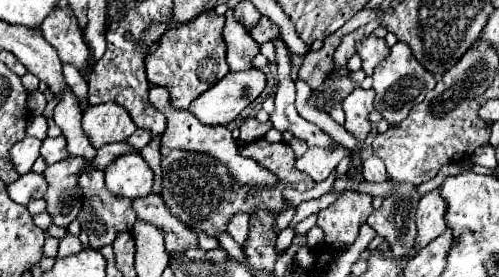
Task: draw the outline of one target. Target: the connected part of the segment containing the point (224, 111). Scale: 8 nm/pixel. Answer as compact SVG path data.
M260 69L230 71L224 79L194 99L190 111L206 125L228 125L264 91L264 87L266 75Z

